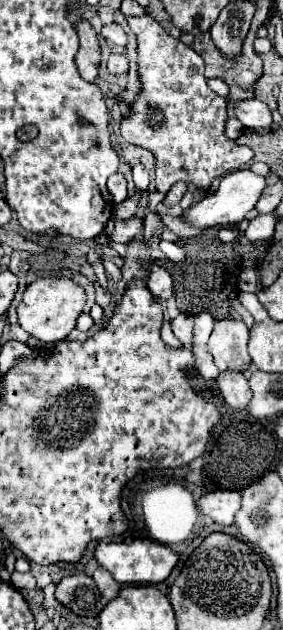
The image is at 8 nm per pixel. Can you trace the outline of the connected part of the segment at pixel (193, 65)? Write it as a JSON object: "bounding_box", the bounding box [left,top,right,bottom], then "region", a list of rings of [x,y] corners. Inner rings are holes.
{"bounding_box":[121,17,253,193],"region":[[[127,17],[127,23],[131,31],[137,35],[137,47],[139,47],[139,77],[143,83],[141,95],[137,95],[133,103],[133,113],[127,115],[121,121],[121,137],[127,143],[141,145],[149,149],[157,159],[157,191],[167,193],[169,187],[177,181],[195,183],[201,189],[209,189],[211,181],[217,177],[223,177],[231,171],[237,171],[239,167],[247,165],[253,159],[253,149],[235,145],[231,139],[225,137],[225,121],[227,121],[227,101],[213,93],[207,87],[205,75],[203,75],[203,59],[189,49],[179,39],[173,39],[153,17]]]}

